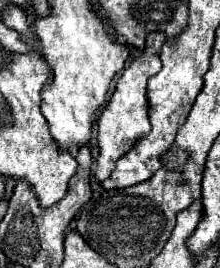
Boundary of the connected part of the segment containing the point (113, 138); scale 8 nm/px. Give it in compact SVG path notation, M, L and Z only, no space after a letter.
M150 32L146 38L146 50L142 52L140 58L136 58L128 68L124 68L116 90L108 102L108 106L102 110L100 118L98 118L98 146L100 146L100 154L96 158L96 178L102 182L110 176L110 172L114 170L116 158L122 158L126 152L130 152L134 148L134 144L140 140L140 136L150 132L150 120L148 120L148 96L146 96L146 84L148 78L154 76L156 72L160 72L162 62L160 62L160 48L166 42L166 34L164 32Z

